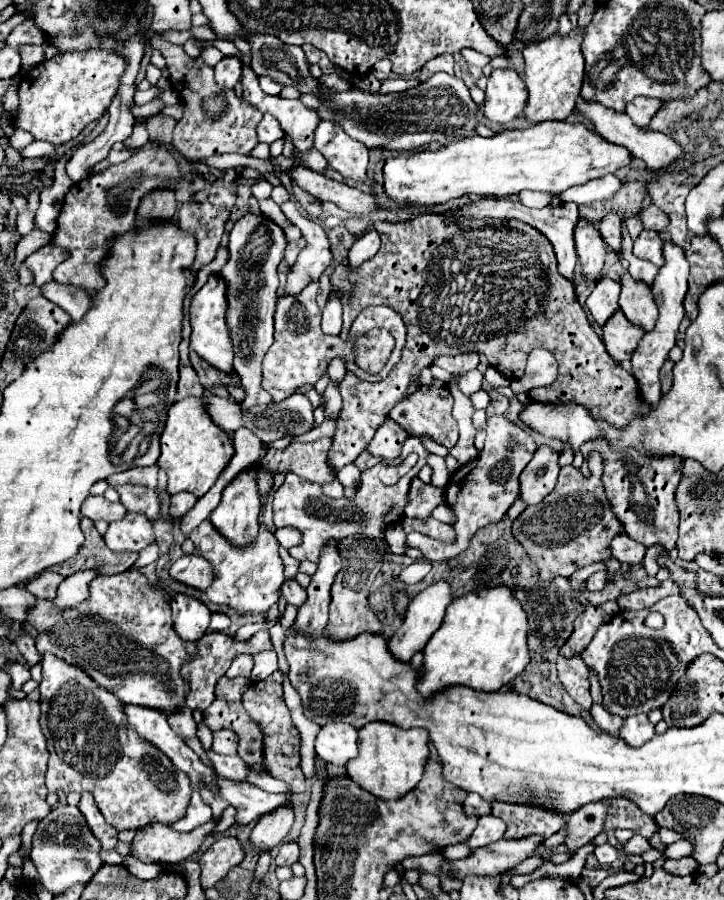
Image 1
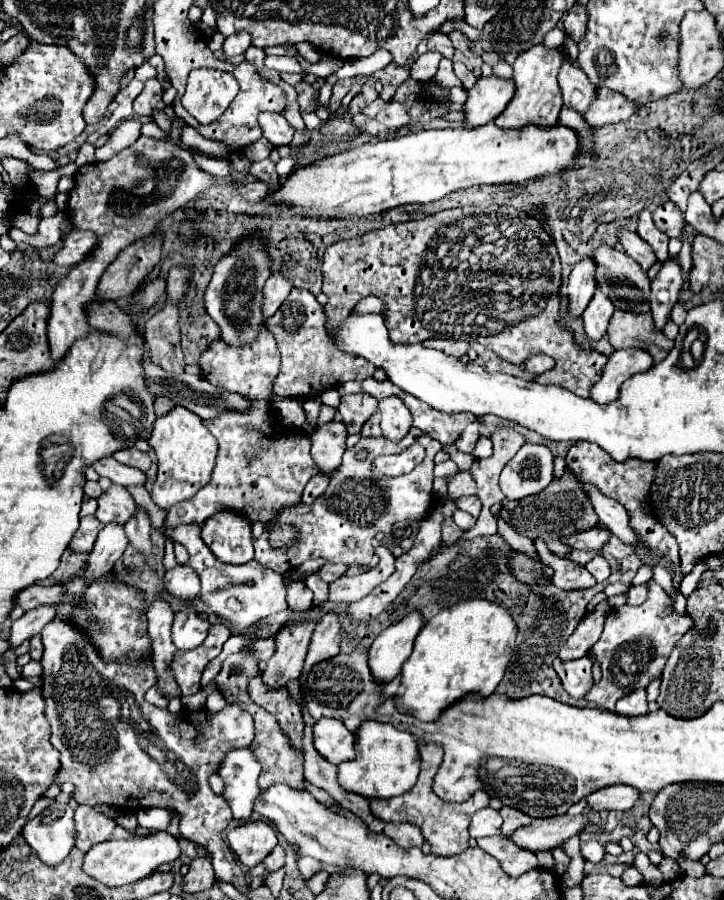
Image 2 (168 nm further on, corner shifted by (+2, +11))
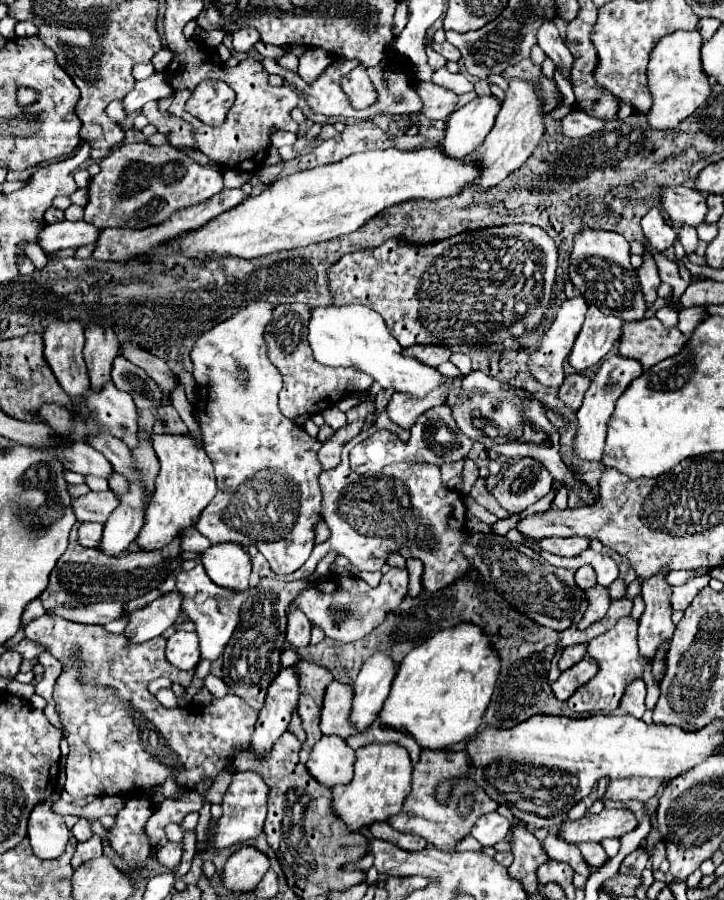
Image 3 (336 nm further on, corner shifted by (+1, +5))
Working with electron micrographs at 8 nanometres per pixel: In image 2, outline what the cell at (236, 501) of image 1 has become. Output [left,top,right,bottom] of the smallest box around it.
[202,509,254,565]

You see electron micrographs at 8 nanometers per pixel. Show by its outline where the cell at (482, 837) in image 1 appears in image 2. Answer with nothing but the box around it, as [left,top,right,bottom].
[470,807,502,839]

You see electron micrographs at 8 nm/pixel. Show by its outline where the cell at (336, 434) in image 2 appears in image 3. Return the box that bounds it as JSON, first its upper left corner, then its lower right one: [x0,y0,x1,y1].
[319,419,365,469]

